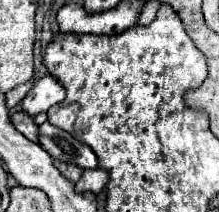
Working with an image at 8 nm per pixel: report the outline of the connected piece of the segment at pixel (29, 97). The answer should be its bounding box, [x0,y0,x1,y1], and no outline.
[22,74,64,116]

